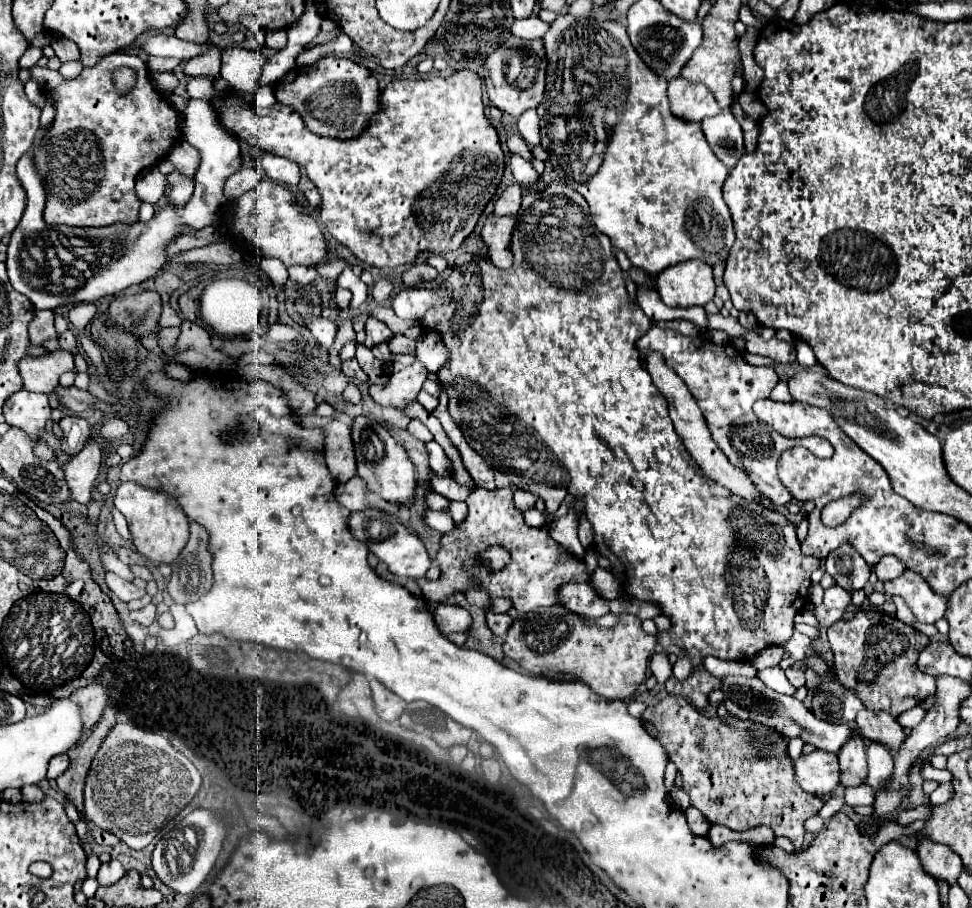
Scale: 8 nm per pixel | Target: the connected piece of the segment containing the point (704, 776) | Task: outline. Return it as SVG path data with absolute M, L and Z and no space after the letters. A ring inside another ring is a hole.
M666 697L654 707L646 707L642 713L644 729L660 741L666 749L670 761L678 767L682 777L682 789L690 795L690 801L710 823L726 825L732 831L748 831L758 825L766 825L774 831L776 837L786 837L794 843L796 849L804 845L804 821L816 815L824 801L806 793L794 781L794 761L788 755L788 739L782 737L776 729L758 725L754 721L742 721L734 715L726 715L718 721L678 721L678 699Z

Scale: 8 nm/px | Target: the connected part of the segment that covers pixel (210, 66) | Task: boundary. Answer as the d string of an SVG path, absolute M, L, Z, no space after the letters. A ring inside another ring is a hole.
M210 43L208 51L204 55L192 57L186 63L184 73L186 75L212 75L212 77L218 77L220 75L220 65L222 65L222 47Z

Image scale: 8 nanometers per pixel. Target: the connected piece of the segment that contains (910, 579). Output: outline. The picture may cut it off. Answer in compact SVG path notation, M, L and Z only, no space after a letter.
M906 569L898 579L886 581L884 595L902 597L910 611L914 613L916 621L922 623L934 623L942 619L948 605L948 597L934 593L934 589L930 589L930 583L910 569Z

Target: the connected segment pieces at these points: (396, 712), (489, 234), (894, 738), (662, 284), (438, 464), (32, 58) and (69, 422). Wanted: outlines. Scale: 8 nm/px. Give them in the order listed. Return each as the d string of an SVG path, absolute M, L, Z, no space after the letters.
M370 679L370 689L372 689L372 699L378 715L384 721L396 721L402 715L406 701L402 701L396 693L390 693L390 689L386 689L380 681L374 679Z
M490 213L482 225L480 241L488 249L488 259L500 269L508 269L512 265L512 253L508 247L514 221L516 217L500 217L496 213Z
M862 709L856 717L856 725L862 737L886 745L892 753L898 751L904 741L902 727L888 713L874 713L872 709Z
M686 261L664 269L656 277L660 299L668 307L694 307L706 305L714 297L712 267L704 261Z
M426 443L428 449L428 459L430 459L430 467L438 477L452 477L452 463L448 459L448 455L444 453L444 449L438 443Z
M28 47L26 53L22 55L22 59L18 61L20 69L26 69L26 67L34 67L43 56L42 50L36 47Z
M64 417L60 419L60 429L64 433L64 439L68 443L68 451L74 455L82 449L84 441L94 435L94 431L88 431L88 421L82 417Z

